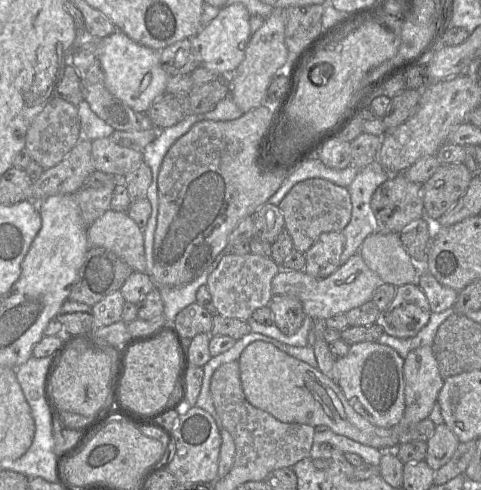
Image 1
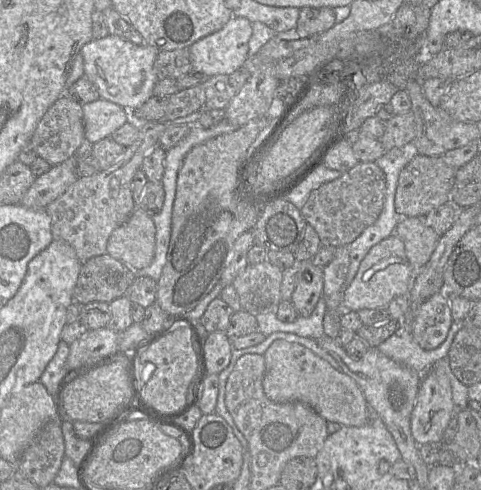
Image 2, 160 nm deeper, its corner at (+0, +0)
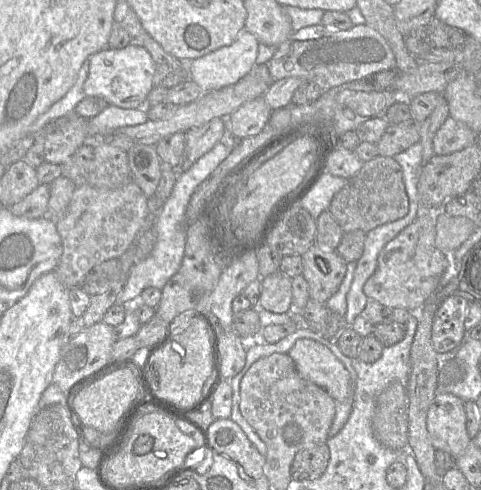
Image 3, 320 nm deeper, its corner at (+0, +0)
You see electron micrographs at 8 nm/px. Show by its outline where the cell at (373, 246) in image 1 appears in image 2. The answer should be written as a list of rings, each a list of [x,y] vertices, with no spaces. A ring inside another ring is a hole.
[[[425,216],[402,218],[393,235],[403,241],[415,276],[429,261],[441,237],[427,224]]]

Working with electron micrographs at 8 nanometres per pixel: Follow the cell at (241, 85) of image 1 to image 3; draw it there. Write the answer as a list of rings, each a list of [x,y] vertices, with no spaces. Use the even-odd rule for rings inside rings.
[[[263,96],[245,102],[229,115],[231,130],[240,138],[254,136],[263,129],[271,112]]]

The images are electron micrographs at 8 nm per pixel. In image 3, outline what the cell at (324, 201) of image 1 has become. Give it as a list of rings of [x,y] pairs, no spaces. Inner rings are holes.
[[[381,155],[363,163],[361,169],[335,194],[328,211],[344,233],[354,230],[368,233],[377,226],[403,218],[409,211],[409,198],[401,166],[393,157]]]

